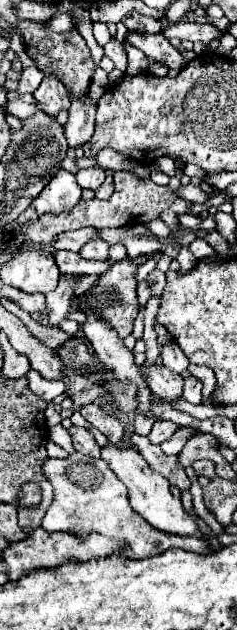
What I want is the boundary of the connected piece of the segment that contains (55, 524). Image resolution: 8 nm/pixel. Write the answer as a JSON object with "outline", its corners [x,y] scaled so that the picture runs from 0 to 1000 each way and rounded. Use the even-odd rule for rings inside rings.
{"outline":[[[308,716],[283,729],[198,729],[181,738],[190,754],[232,773],[232,792],[207,811],[181,821],[181,840],[198,843],[283,843],[333,852],[376,846],[443,849],[519,865],[511,881],[536,887],[612,887],[688,878],[696,871],[755,868],[814,878],[882,878],[890,868],[873,859],[806,849],[730,849],[671,840],[646,840],[586,814],[561,814],[536,789],[527,770],[494,760],[468,741],[435,729],[392,729],[376,722]]]}

